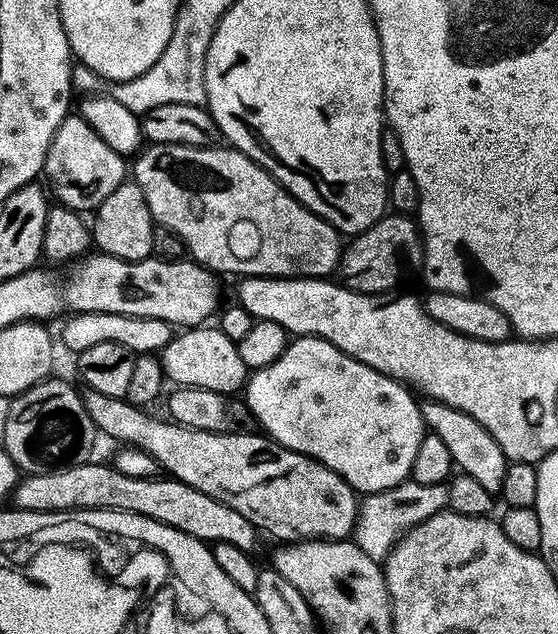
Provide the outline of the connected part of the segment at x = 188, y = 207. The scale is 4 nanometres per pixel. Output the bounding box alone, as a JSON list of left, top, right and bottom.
[134,145,342,278]

